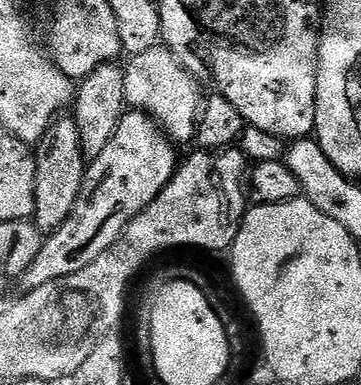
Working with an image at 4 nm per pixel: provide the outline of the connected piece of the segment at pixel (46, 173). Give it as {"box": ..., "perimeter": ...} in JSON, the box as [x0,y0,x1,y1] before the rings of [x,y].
{"box":[33,116,86,235],"perimeter":[[[62,116],[54,120],[51,127],[36,145],[36,206],[33,221],[43,235],[50,235],[68,218],[82,189],[85,176],[86,157],[80,146],[79,130],[73,117]]]}

